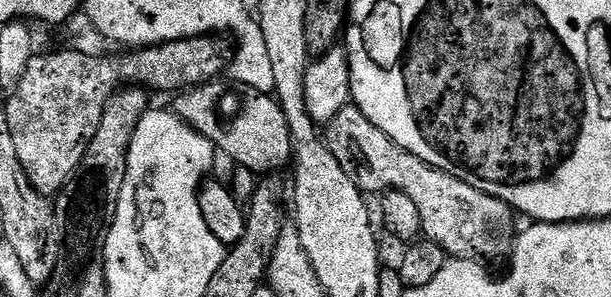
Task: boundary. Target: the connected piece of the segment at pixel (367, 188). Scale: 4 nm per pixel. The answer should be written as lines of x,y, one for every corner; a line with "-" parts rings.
353,105
345,107
331,123
325,124
324,138
328,149
340,161
340,169
352,177
352,181
364,193
378,191
385,193
388,191
399,191
408,193
408,198
416,204
416,210
420,213
420,225
422,235
432,240
436,245
445,249
447,256
456,259
474,259
487,261
486,259
498,259
501,255
509,256
514,249
516,230
514,231
514,219
516,212
513,207
509,207
500,197
492,197
456,177
452,173
440,167
428,165
420,157
416,157
408,149
396,145
388,133
384,133
364,113
359,107

